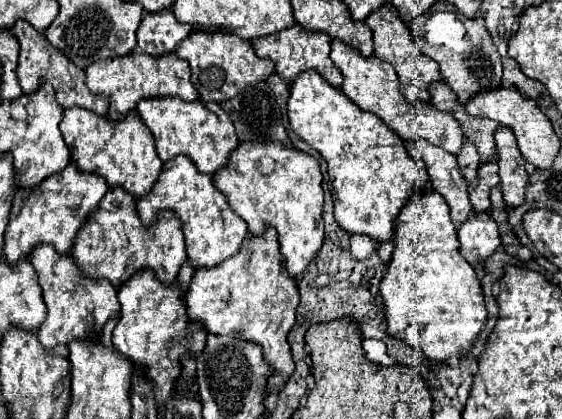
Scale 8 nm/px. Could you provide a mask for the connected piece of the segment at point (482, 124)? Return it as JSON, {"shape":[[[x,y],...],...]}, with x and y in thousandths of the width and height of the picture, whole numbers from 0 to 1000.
{"shape":[[[826,263],[811,267],[811,282],[822,296],[826,325],[833,334],[843,339],[843,348],[851,353],[854,368],[854,387],[875,387],[883,372],[883,339],[879,339],[879,315],[886,305],[886,296],[879,286],[865,286],[865,282],[843,282],[836,272],[829,272]]]}

